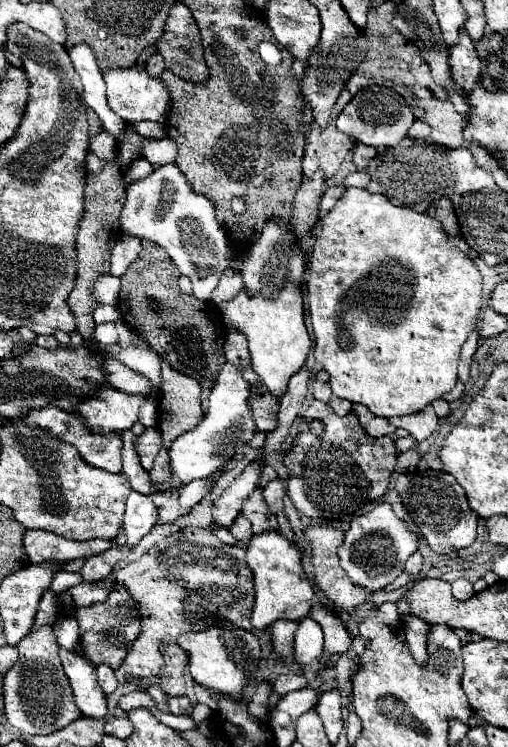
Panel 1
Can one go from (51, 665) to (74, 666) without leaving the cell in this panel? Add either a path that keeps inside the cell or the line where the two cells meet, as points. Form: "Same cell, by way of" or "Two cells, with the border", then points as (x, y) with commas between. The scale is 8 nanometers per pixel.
Two cells, with the border (60, 647), (59, 658), (61, 659), (63, 670), (71, 683), (75, 704), (81, 710), (82, 715)

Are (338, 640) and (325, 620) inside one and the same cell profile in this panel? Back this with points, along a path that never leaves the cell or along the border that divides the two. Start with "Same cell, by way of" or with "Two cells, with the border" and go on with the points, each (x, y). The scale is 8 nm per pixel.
Same cell, by way of (336, 628)

